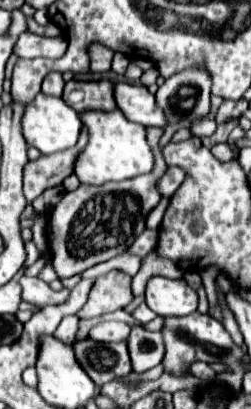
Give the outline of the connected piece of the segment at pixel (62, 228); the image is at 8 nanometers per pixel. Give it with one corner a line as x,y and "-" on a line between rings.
150,127
148,143
152,145
156,157
156,169
148,175
140,175
120,183
106,185
80,185
76,191
66,191
62,201
50,213
48,243
52,253
52,265
60,279
78,275
102,261
108,261
124,253
136,237
146,229
148,213
160,203
162,195
158,191
158,181
166,173
166,161
160,147
160,137
164,129

